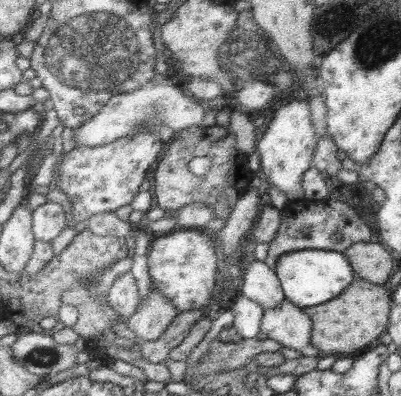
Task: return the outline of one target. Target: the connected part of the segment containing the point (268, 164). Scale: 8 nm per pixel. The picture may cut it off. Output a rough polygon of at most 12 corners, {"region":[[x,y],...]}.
{"region":[[308,100],[274,112],[256,141],[265,186],[290,203],[319,140]]}

